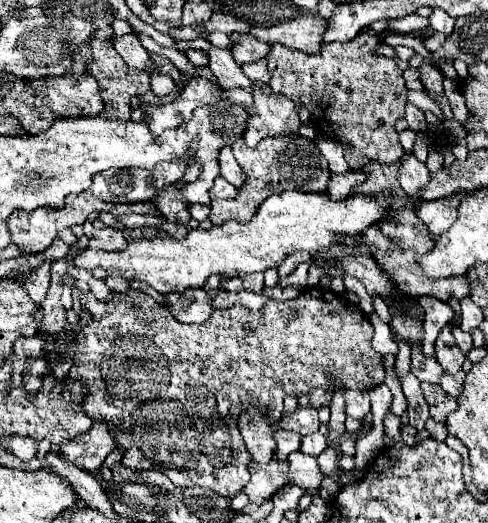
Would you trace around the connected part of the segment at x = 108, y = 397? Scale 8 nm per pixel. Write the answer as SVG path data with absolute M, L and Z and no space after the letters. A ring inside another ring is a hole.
M307 287L305 293L293 301L275 301L269 299L259 311L251 311L243 305L233 305L227 309L213 309L211 317L201 323L201 325L193 325L193 323L179 323L167 309L163 309L153 297L149 297L147 293L129 293L129 295L121 295L121 293L111 293L105 301L98 301L91 292L81 293L80 302L83 308L91 313L91 323L81 329L77 333L77 337L73 337L73 343L77 345L77 349L81 351L83 359L89 359L91 365L101 365L101 369L71 369L69 377L77 377L79 381L83 381L83 385L89 389L89 395L85 397L85 413L89 413L89 417L93 421L103 419L113 437L117 447L123 451L123 465L129 465L133 469L161 469L161 473L165 473L173 485L177 487L207 487L213 489L215 493L223 495L223 497L235 497L249 481L249 471L247 465L251 461L243 437L239 435L237 429L237 417L241 413L241 409L247 409L249 403L261 403L267 405L271 409L277 409L277 417L281 417L283 413L283 399L287 395L307 395L313 389L321 387L325 391L335 391L335 389L357 389L357 391L369 391L381 383L385 383L385 375L387 369L383 365L383 355L377 353L371 347L371 337L373 337L373 325L369 323L367 315L359 309L359 305L335 295L333 291L325 291L321 287ZM129 369L143 369L141 373L131 373Z

